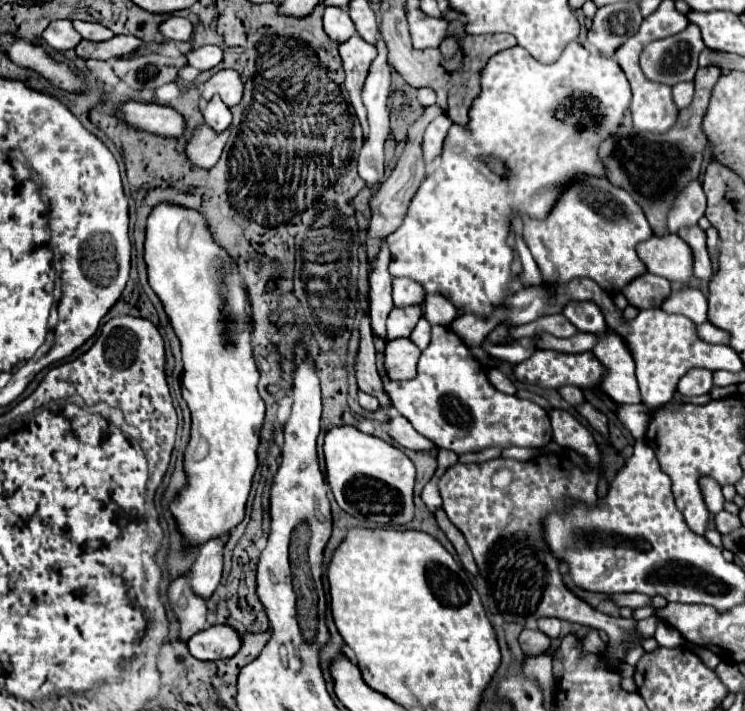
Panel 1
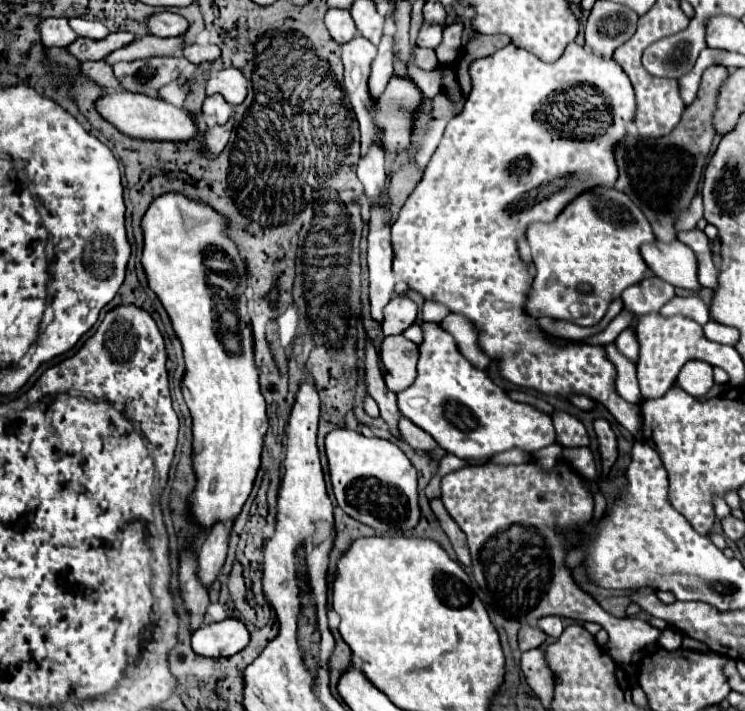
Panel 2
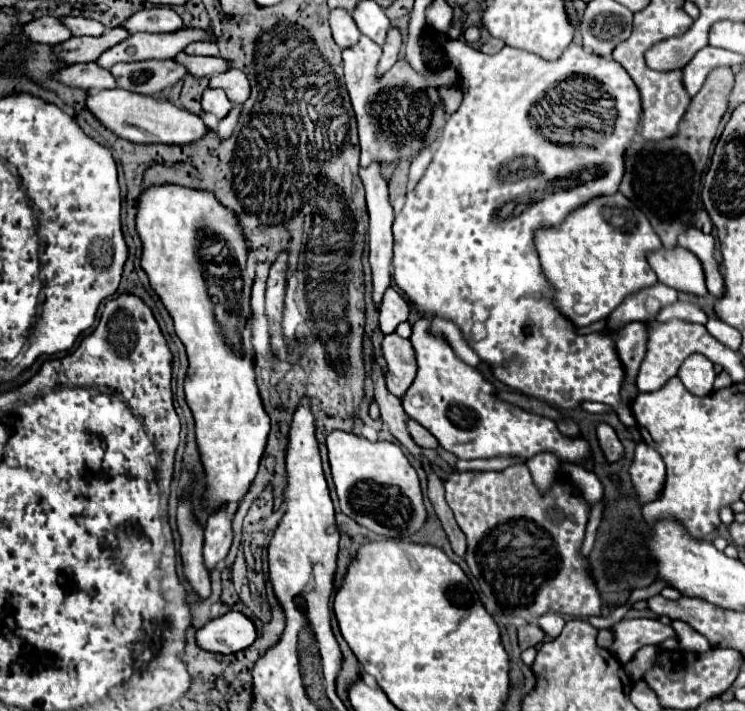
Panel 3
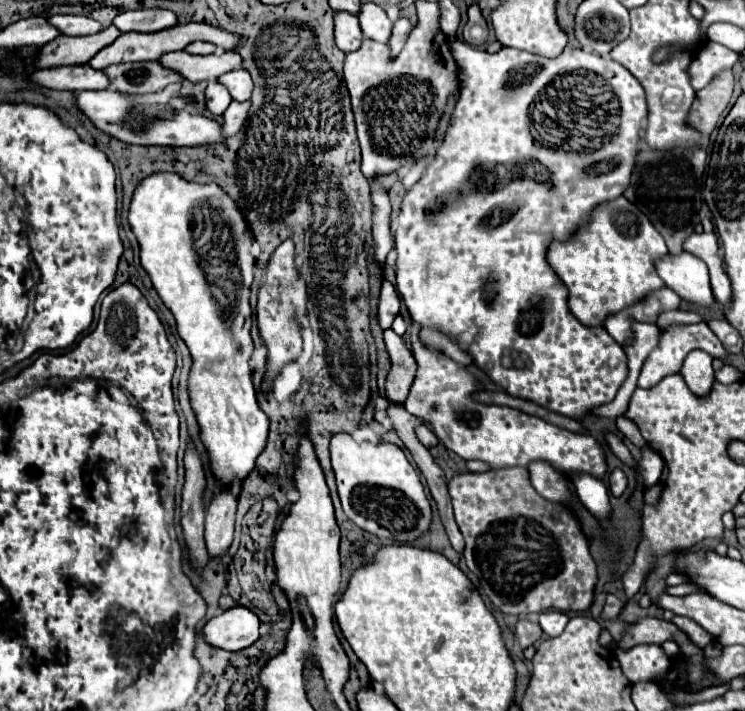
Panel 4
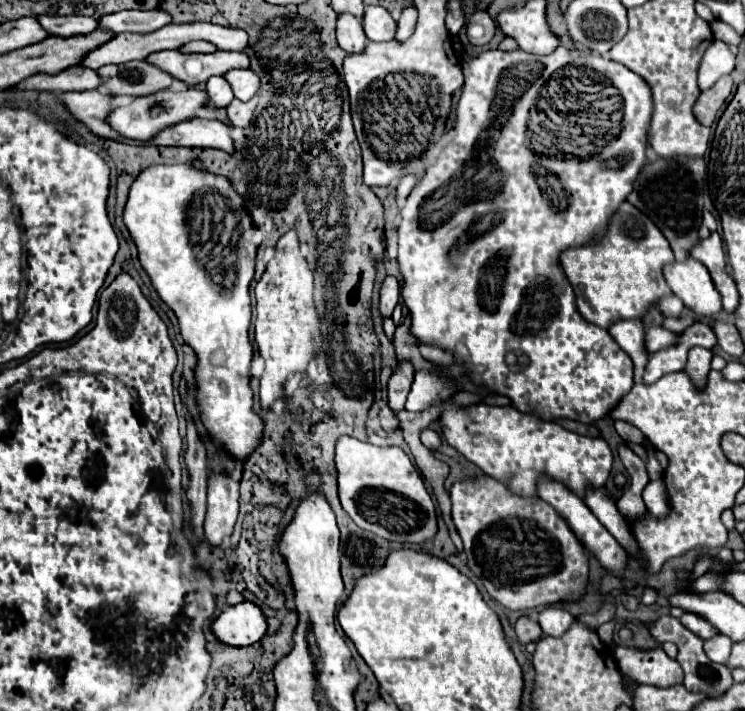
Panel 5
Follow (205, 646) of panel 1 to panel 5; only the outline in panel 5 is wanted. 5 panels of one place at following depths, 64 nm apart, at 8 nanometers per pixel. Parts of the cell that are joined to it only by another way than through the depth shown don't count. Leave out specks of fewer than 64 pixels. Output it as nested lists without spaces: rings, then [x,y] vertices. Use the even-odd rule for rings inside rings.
[[[248,600],[230,606],[212,622],[216,638],[230,646],[250,646],[258,642],[266,630],[268,622],[262,608]]]

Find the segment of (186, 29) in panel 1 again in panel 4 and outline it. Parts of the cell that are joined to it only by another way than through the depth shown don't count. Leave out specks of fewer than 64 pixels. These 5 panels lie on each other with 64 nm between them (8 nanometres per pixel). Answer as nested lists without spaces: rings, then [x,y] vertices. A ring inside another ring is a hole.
[[[162,8],[122,12],[112,20],[112,24],[120,32],[158,32],[158,30],[174,26],[176,22],[178,22],[176,14]]]

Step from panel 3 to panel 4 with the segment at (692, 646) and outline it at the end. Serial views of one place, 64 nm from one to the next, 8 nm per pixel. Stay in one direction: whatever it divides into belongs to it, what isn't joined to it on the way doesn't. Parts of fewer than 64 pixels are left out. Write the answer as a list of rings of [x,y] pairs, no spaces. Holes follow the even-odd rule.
[[[674,616],[672,622],[676,622],[684,632],[688,632],[690,640],[692,640],[696,646],[704,648],[706,644],[712,642],[712,636],[708,636],[708,632],[704,632],[704,628],[700,628],[694,620],[688,620],[688,618],[684,618],[684,616]]]

